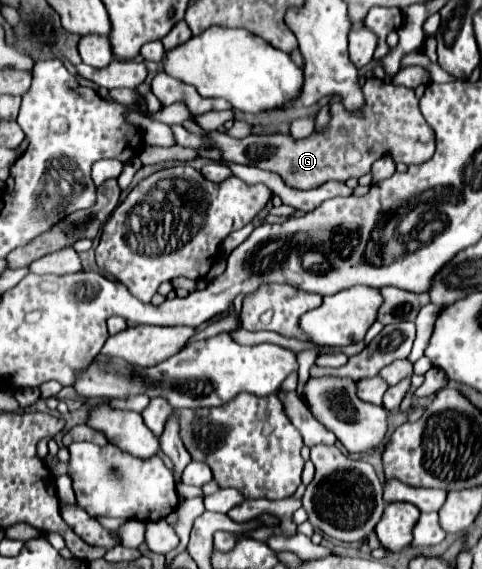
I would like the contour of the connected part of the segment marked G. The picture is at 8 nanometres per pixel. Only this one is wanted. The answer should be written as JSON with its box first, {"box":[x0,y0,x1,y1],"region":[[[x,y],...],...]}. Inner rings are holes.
{"box":[183,78,435,190],"region":[[[379,78],[365,80],[365,118],[355,118],[341,108],[341,104],[331,104],[331,124],[323,134],[313,132],[305,140],[293,140],[287,134],[257,136],[249,134],[241,140],[227,136],[221,130],[203,130],[197,122],[185,120],[183,128],[207,140],[207,150],[221,150],[221,158],[235,164],[257,166],[271,172],[277,172],[285,184],[299,190],[319,188],[329,180],[349,180],[361,178],[371,170],[371,164],[381,152],[391,152],[395,162],[419,164],[433,156],[435,152],[435,132],[423,118],[419,110],[419,98],[413,88],[387,84]]]}

